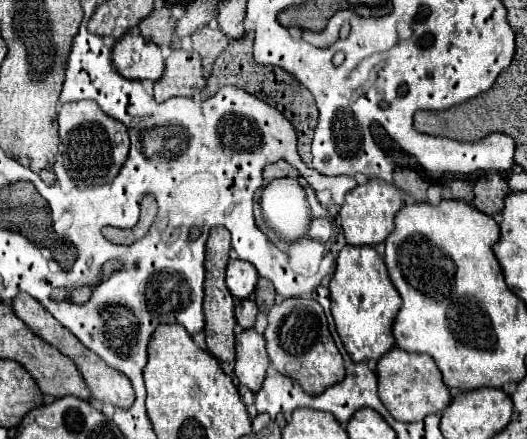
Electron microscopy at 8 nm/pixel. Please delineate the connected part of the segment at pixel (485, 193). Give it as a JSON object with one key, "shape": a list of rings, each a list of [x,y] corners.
{"shape":[[[488,173],[478,179],[474,187],[474,207],[486,215],[498,215],[504,209],[504,199],[510,195],[508,183],[502,179],[500,173]]]}

